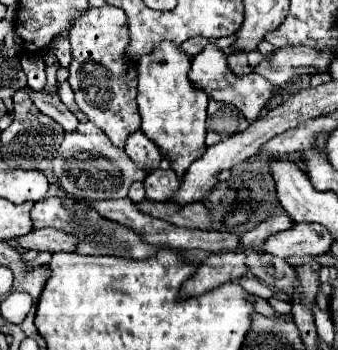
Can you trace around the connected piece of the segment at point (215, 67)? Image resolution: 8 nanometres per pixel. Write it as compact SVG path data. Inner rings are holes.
M209 43L199 55L193 57L193 63L191 63L191 71L189 71L189 79L199 87L203 89L209 97L217 99L217 101L223 101L223 103L231 103L235 105L249 123L253 123L263 107L267 105L267 101L273 97L273 93L277 91L277 87L273 83L269 83L265 77L261 75L235 75L229 65L227 65L227 55L215 45L215 43Z

